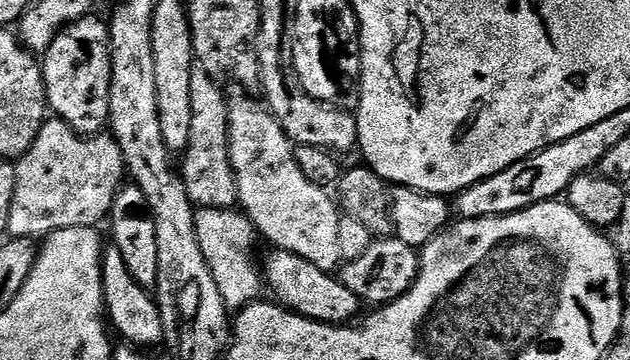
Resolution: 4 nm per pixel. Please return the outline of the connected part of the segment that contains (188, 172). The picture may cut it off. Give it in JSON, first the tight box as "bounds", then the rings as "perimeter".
{"bounds":[181,68,237,210],"perimeter":[[[202,68],[191,71],[191,141],[188,142],[183,158],[183,170],[181,166],[181,181],[183,191],[186,192],[192,204],[199,208],[214,208],[226,210],[234,207],[237,202],[235,192],[235,173],[231,168],[231,146],[227,143],[227,112],[229,104],[223,100],[220,86],[210,74],[206,74]]]}

